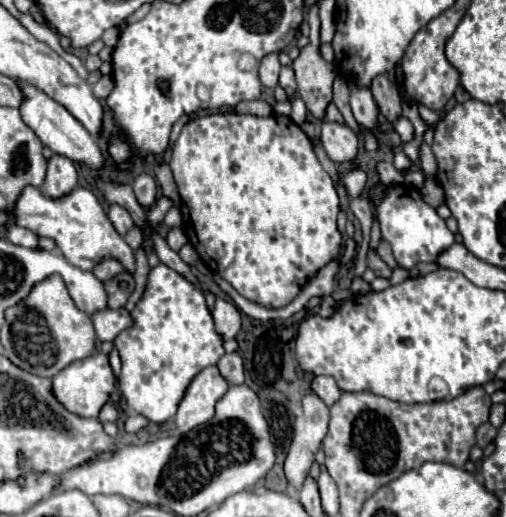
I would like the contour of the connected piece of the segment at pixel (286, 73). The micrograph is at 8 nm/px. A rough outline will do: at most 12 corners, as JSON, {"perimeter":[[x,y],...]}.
{"perimeter":[[283,66],[279,86],[289,96],[297,90],[295,72],[291,66]]}

